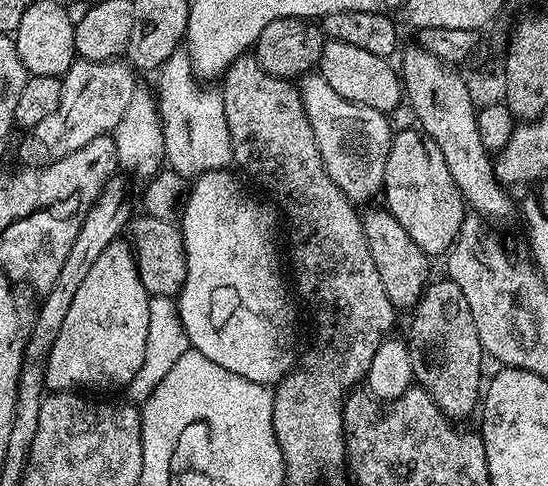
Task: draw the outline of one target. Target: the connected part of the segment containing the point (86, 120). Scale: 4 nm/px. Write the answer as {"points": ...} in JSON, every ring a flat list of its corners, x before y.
{"points":[[75,58,74,64,66,70,65,75,61,76,56,113,44,117,44,121,37,123,27,134,30,136,23,141,22,148,18,151,19,157,24,161,23,164,45,165,54,163,57,159,68,157,68,153,76,153,76,149,84,149,84,145,88,145,88,141,101,135,110,135,114,126,124,117,124,109,128,109,128,104,132,102,136,90,134,75,136,76,135,68,125,61,97,63,96,61]]}

